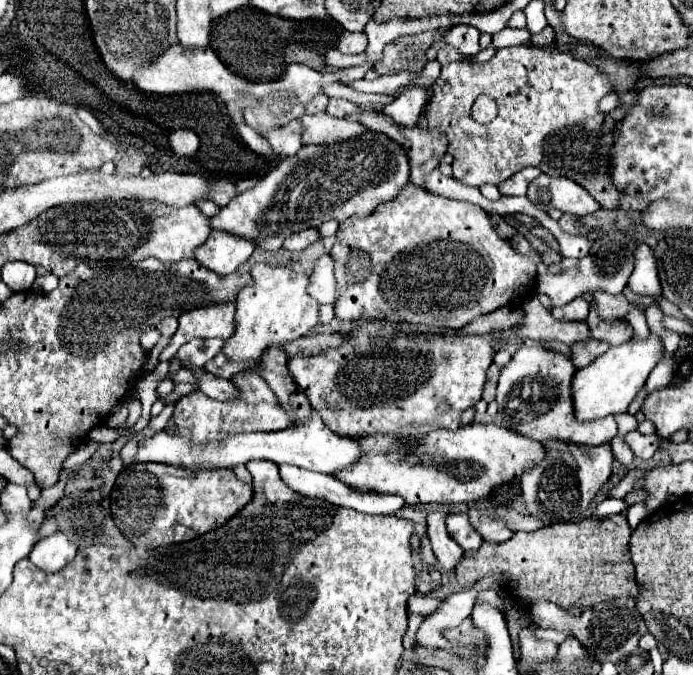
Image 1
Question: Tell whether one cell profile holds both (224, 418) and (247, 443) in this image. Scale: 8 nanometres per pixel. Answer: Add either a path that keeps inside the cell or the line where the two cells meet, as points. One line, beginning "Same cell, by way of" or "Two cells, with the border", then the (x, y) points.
Two cells, with the border (164, 430), (168, 434), (188, 439), (194, 442), (194, 444), (208, 445), (224, 441), (228, 436), (236, 434), (285, 430), (291, 427)

